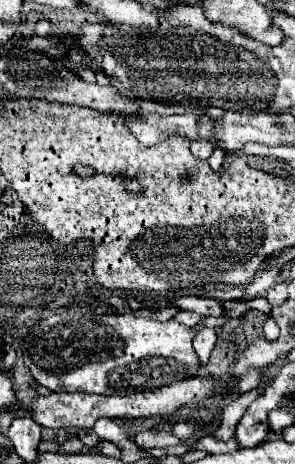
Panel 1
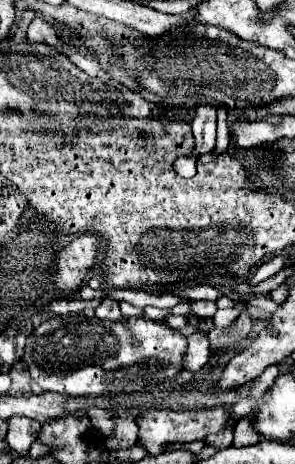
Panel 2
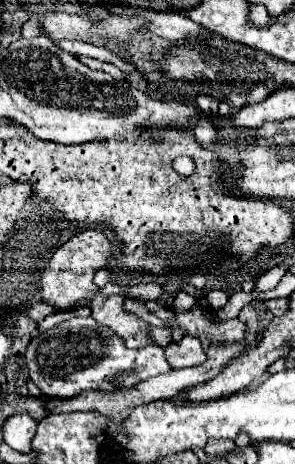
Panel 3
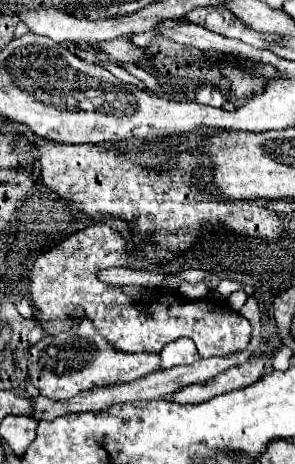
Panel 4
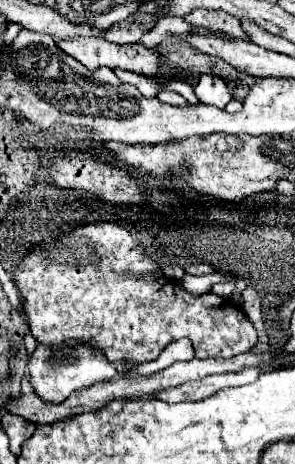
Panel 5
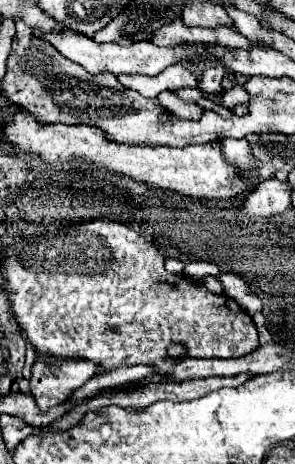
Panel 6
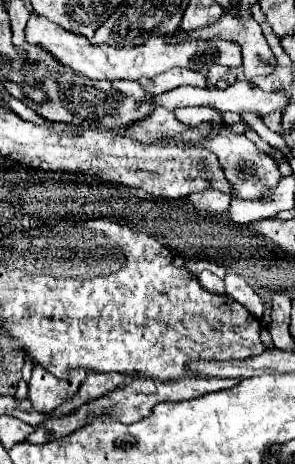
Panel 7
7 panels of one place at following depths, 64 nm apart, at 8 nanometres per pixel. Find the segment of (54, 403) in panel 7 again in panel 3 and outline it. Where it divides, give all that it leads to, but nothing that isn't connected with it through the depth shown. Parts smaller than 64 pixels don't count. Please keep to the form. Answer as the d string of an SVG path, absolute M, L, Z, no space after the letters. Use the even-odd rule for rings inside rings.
M70 318L56 324L50 330L36 334L26 348L26 366L32 382L42 390L44 396L52 398L74 398L88 390L120 390L132 388L140 380L166 374L172 370L164 356L166 346L148 344L138 350L130 350L124 340L108 326L98 324L90 318Z

